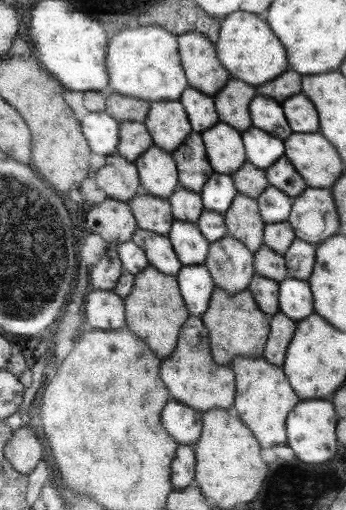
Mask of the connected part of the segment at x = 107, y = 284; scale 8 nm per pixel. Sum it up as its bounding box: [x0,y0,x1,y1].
[90,247,124,291]

